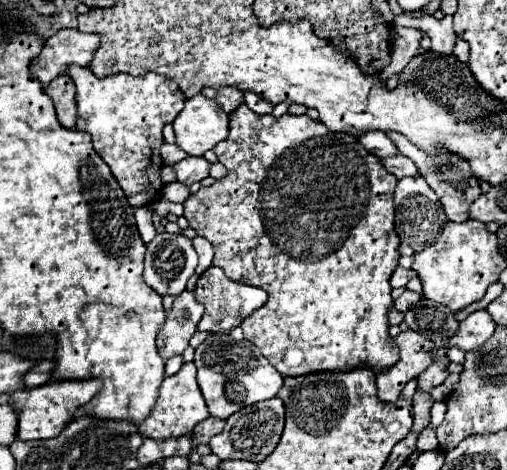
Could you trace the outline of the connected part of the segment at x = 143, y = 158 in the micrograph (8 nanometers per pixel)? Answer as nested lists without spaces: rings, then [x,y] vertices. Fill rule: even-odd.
[[[70,65],[68,75],[76,85],[76,129],[88,131],[92,135],[96,153],[110,167],[124,195],[128,199],[134,199],[132,205],[146,205],[158,199],[162,189],[162,181],[158,179],[158,171],[162,167],[160,145],[164,143],[162,127],[174,121],[186,101],[178,85],[174,81],[168,81],[168,77],[156,75],[152,71],[138,77],[132,77],[128,73],[96,77],[88,67]],[[146,187],[148,199],[140,197],[146,195]]]

